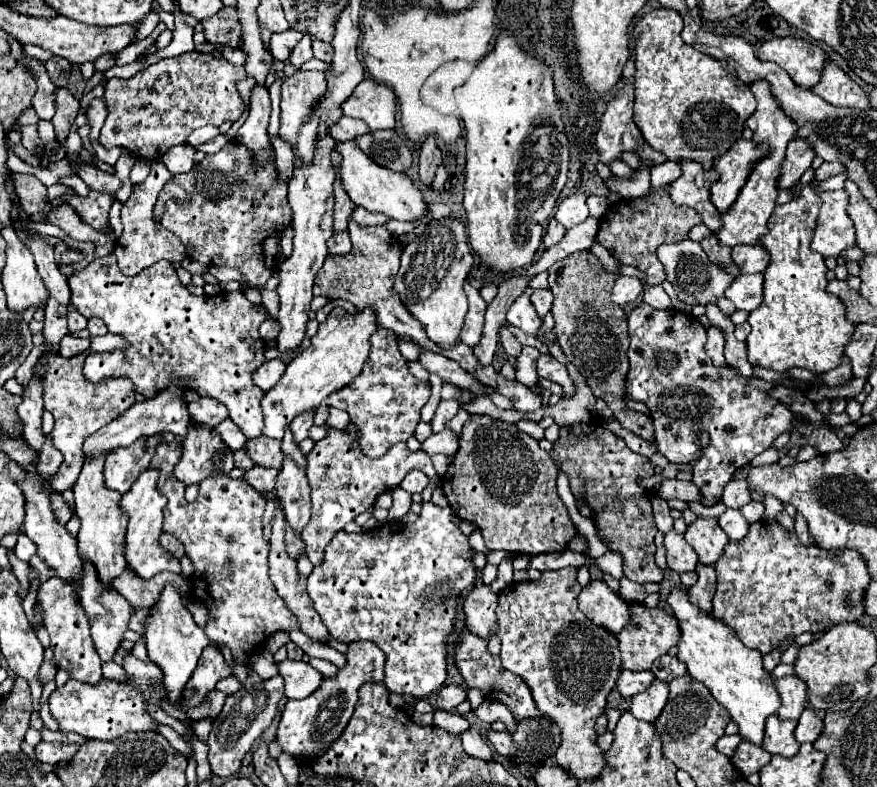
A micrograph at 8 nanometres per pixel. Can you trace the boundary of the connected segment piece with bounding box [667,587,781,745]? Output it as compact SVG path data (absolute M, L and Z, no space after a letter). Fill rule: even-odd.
M673 587L669 591L667 603L673 617L679 623L681 639L677 643L677 659L683 661L689 669L689 675L709 687L713 697L727 707L733 721L739 725L739 735L755 745L763 741L765 719L777 713L781 701L775 689L773 677L763 669L761 653L747 649L737 633L721 619L715 619L711 613L699 611L691 601L689 593L683 587Z

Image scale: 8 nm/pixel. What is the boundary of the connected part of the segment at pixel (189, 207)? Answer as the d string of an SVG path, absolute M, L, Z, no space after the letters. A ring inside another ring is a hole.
M227 143L219 153L215 153L215 155L205 155L205 159L203 159L201 163L193 165L193 169L191 169L189 173L173 175L173 177L165 183L165 187L161 189L159 199L157 199L157 203L155 203L155 223L157 223L159 227L167 227L169 231L173 231L173 233L183 241L183 245L187 248L187 255L189 255L191 259L195 259L195 261L199 261L199 263L203 263L203 265L213 265L213 263L215 263L215 265L227 265L227 267L233 267L233 269L239 269L239 271L247 277L249 287L253 287L253 289L261 289L263 283L273 275L273 271L275 271L275 259L277 259L275 255L277 255L277 251L279 251L279 247L281 247L281 235L283 235L283 229L291 225L291 217L293 217L293 213L291 213L291 207L289 207L289 203L287 203L287 181L277 175L275 159L273 159L271 163L263 165L263 167L257 167L257 165L255 165L255 159L253 159L253 155L251 155L251 151L249 151L245 145L241 145L241 143Z

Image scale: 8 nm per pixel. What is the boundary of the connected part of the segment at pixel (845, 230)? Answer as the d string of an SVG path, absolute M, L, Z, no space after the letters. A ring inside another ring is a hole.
M823 191L823 205L819 211L815 235L811 249L823 257L839 257L843 249L849 249L857 243L855 227L847 215L847 193L841 191Z

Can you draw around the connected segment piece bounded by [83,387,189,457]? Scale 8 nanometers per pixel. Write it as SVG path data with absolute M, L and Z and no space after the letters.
M171 387L171 389L165 389L165 393L159 393L153 399L145 399L143 403L131 405L121 417L113 419L109 425L101 427L97 433L87 437L87 441L83 445L85 457L95 457L95 455L101 455L103 451L117 449L117 447L123 447L123 445L131 445L139 437L155 435L155 433L161 433L161 431L171 431L173 435L179 435L181 439L185 439L187 425L189 425L187 403L181 399L181 387Z

